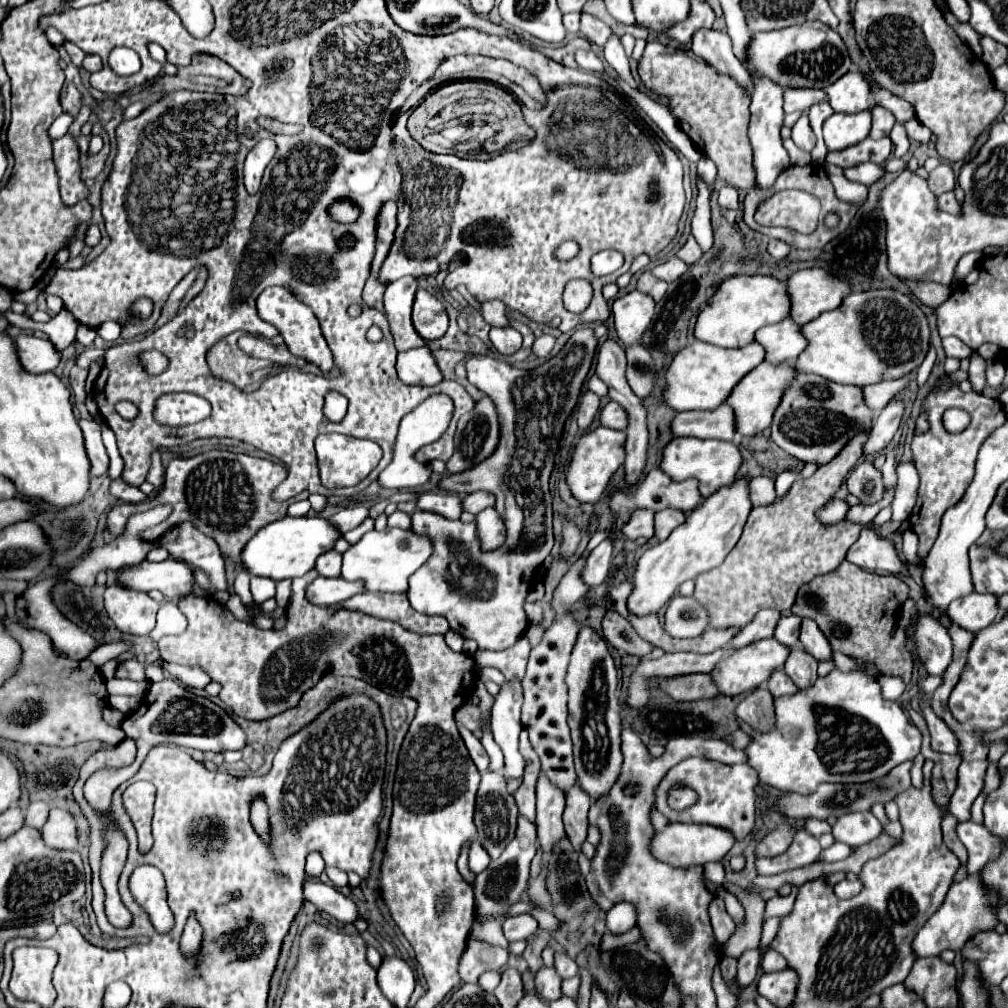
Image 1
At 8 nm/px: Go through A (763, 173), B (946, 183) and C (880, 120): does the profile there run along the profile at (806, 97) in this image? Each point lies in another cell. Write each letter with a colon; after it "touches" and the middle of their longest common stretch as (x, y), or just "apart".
A: touches (783, 101)
B: apart
C: apart

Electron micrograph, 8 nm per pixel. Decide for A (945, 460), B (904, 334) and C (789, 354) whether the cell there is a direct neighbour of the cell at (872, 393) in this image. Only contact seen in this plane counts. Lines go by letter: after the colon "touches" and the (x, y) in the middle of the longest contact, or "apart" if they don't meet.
A: apart
B: touches (885, 380)
C: apart

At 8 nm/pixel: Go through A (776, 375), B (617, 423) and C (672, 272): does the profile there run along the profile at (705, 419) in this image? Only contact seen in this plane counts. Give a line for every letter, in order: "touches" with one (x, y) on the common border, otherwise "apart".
A: touches (734, 417)
B: apart
C: apart

